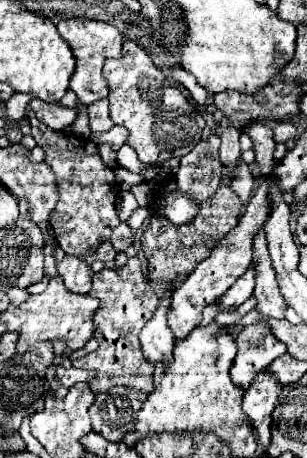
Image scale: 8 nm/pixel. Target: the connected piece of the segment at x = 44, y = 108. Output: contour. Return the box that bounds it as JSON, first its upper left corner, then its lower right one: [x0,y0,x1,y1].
[34,100,76,130]

